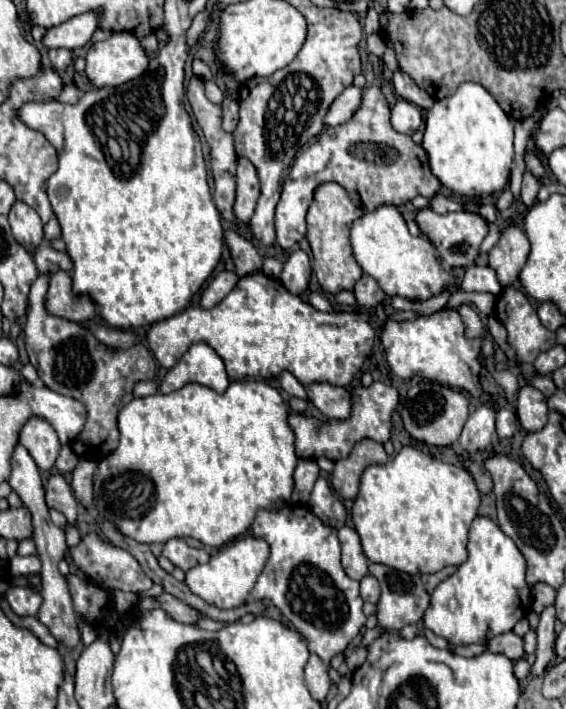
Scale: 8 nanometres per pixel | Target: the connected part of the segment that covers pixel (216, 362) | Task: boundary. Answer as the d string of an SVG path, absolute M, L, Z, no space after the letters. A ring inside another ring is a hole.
M191 344L179 362L165 374L159 392L171 394L189 382L199 382L215 392L225 392L229 378L223 360L205 344Z

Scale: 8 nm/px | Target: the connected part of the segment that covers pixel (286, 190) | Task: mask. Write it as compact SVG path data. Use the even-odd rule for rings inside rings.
M377 86L363 90L363 102L357 114L335 128L321 132L319 140L307 146L291 166L289 178L283 184L281 200L275 214L277 242L289 250L305 236L305 214L313 200L313 190L319 182L339 182L345 190L361 194L363 206L371 212L379 206L401 206L415 196L435 196L441 188L439 180L429 168L427 154L411 136L399 134L389 122L389 106Z

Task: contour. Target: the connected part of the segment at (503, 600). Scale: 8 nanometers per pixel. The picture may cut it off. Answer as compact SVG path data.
M477 516L469 528L469 558L453 576L431 594L423 624L453 646L487 644L491 638L511 632L515 622L531 610L531 588L525 582L525 558L515 542L487 516Z

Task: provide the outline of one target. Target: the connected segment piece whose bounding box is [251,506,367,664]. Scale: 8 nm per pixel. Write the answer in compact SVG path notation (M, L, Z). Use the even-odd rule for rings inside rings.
M297 506L297 508L283 508L277 512L259 510L251 526L251 532L255 538L263 538L271 546L271 556L261 576L257 578L251 596L259 600L269 600L275 608L279 608L283 616L307 640L309 650L315 652L325 664L329 664L333 656L337 656L351 644L351 640L359 634L361 626L367 622L367 616L361 610L363 600L359 596L359 582L349 578L341 566L341 544L337 538L337 530L323 524L307 508Z

